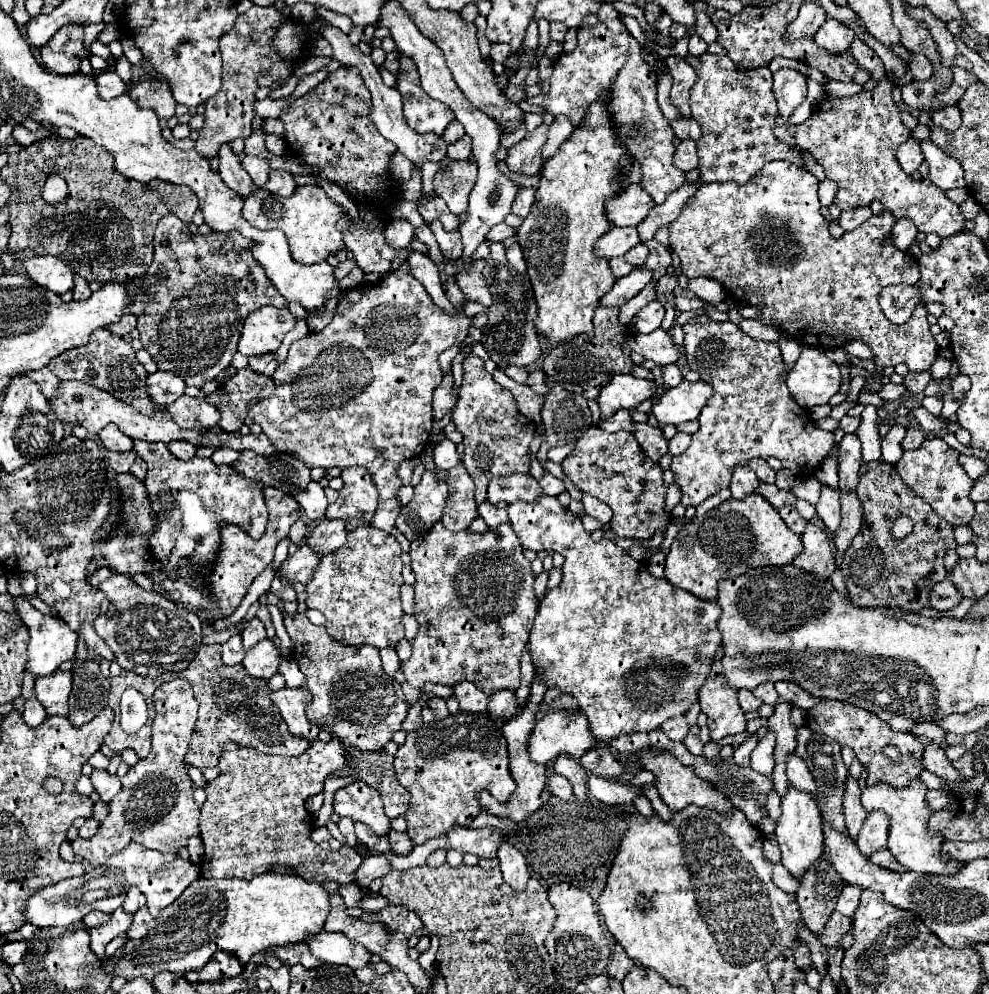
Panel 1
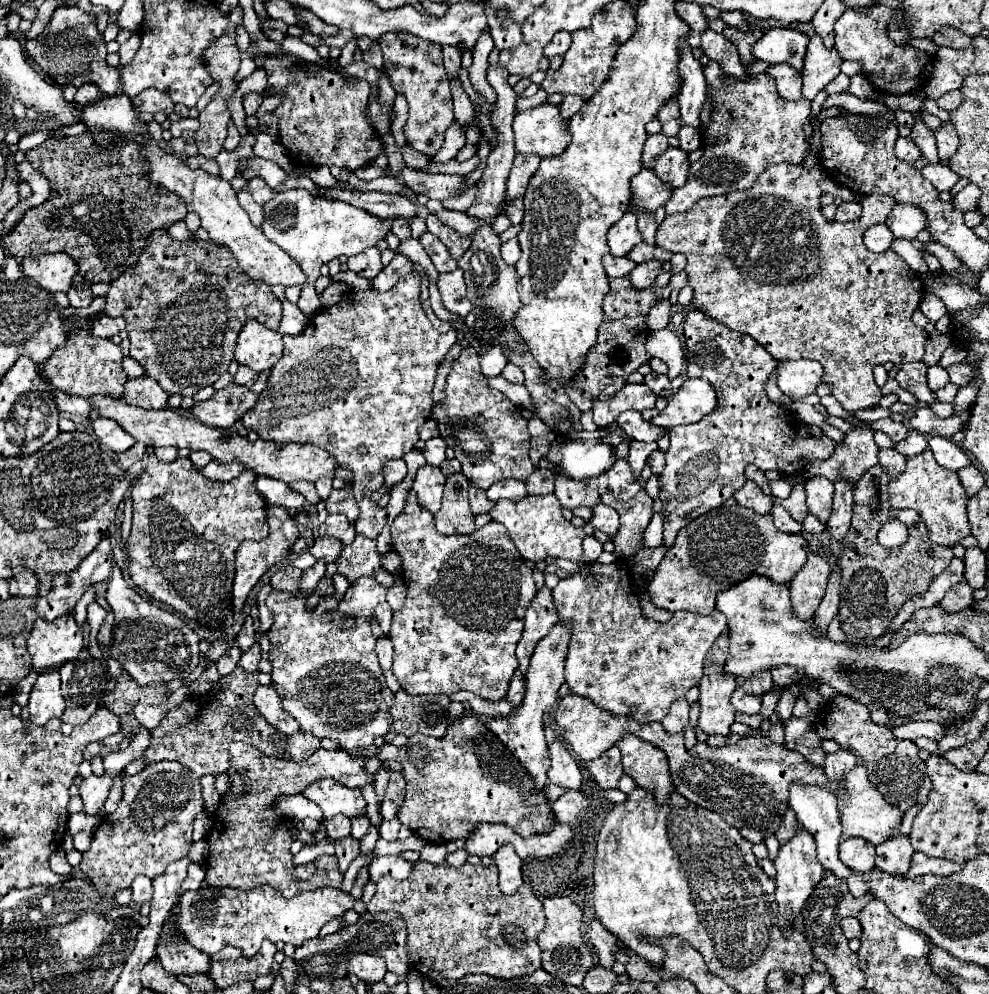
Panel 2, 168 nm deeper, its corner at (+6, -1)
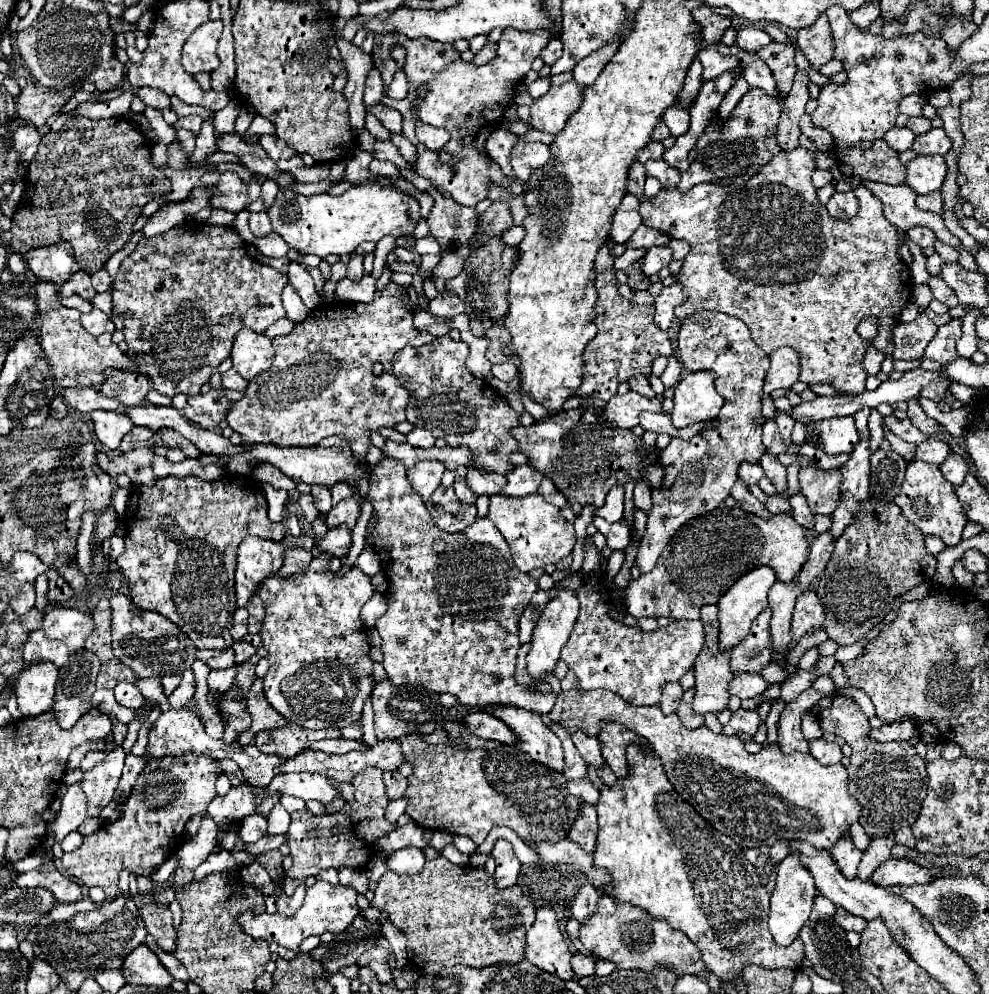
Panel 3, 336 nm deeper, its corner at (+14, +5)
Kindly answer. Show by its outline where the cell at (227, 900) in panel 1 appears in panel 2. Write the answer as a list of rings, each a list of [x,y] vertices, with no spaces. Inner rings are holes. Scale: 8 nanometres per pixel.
[[[262,884],[258,888],[252,890],[238,890],[238,888],[198,888],[198,890],[188,890],[180,896],[180,904],[178,904],[178,912],[170,916],[176,932],[180,936],[184,936],[184,940],[188,944],[192,944],[196,950],[204,952],[206,956],[214,956],[216,952],[220,952],[224,946],[236,946],[244,952],[244,956],[254,956],[260,950],[262,940],[270,940],[272,944],[276,942],[284,942],[284,944],[292,944],[292,946],[300,946],[304,940],[310,938],[318,938],[320,928],[334,916],[342,916],[346,914],[350,908],[354,906],[354,898],[348,892],[342,892],[340,888],[316,888],[312,892],[302,892],[296,894],[292,898],[286,898],[284,894],[280,894],[278,890],[274,890],[268,884]]]

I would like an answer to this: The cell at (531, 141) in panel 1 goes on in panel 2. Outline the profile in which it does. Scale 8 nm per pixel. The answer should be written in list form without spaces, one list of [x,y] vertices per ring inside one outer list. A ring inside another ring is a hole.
[[[552,104],[516,112],[512,128],[518,154],[552,158],[564,152],[564,144],[568,144],[568,124],[560,118],[558,106]]]

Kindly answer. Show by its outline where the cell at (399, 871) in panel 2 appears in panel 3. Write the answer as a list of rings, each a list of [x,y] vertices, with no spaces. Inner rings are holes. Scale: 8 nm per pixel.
[[[414,846],[392,852],[388,858],[388,870],[396,874],[420,874],[420,870],[424,870],[424,864],[426,864],[424,852]]]

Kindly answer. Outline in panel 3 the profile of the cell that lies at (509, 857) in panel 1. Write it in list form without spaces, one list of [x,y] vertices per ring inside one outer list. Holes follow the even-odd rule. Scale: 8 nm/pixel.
[[[500,838],[492,850],[492,858],[496,862],[496,874],[494,874],[496,886],[498,888],[514,886],[518,872],[520,872],[520,860],[516,858],[512,844]]]

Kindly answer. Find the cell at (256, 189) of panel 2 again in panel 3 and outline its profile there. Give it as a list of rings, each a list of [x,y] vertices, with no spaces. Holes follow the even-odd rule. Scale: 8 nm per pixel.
[[[226,172],[216,182],[216,194],[210,200],[212,208],[222,208],[230,212],[244,210],[248,200],[248,186],[236,176],[236,172]]]

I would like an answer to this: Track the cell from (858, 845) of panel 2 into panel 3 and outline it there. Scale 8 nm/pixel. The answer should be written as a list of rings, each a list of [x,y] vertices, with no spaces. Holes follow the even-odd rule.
[[[840,838],[836,842],[836,846],[830,850],[832,858],[836,860],[838,864],[838,870],[846,876],[846,878],[856,878],[856,870],[858,870],[858,864],[862,860],[862,852],[854,846],[852,840],[848,838]]]

